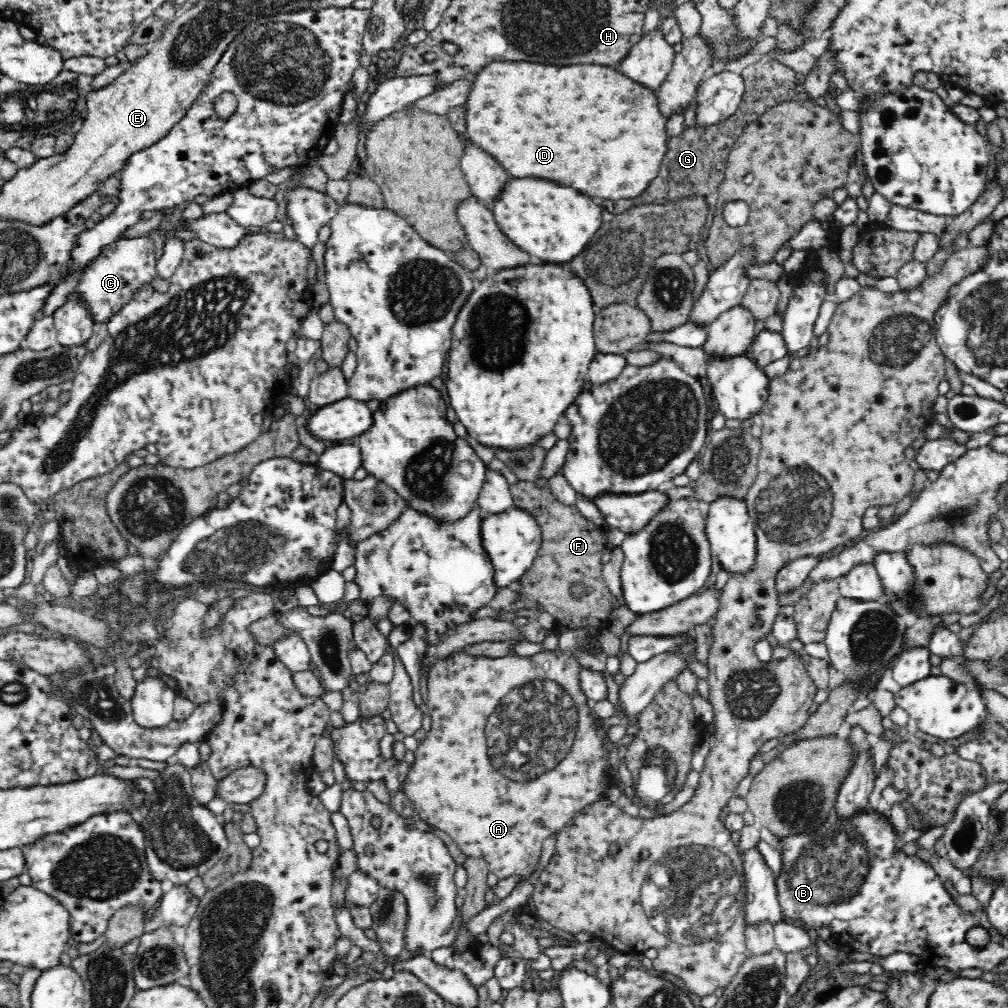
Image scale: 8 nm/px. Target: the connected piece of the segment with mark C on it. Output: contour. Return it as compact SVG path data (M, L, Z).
M140 235L140 238L119 238L115 242L106 244L101 248L96 258L82 270L78 284L73 288L79 302L85 304L89 316L96 324L106 324L112 316L116 316L138 294L142 286L151 283L157 278L154 274L154 258L142 258L152 256L152 238Z

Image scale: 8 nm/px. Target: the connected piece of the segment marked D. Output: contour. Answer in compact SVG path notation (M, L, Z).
M489 62L472 76L474 82L471 82L470 92L466 98L466 134L470 142L480 148L482 152L490 154L500 162L500 166L514 178L544 178L544 180L554 180L560 186L570 186L580 190L582 194L588 196L600 196L602 199L620 200L634 199L649 184L650 181L658 174L661 160L665 153L666 134L664 134L665 118L659 111L656 93L636 86L630 78L624 78L625 74L620 74L614 68L608 66L596 66L596 64L578 64L578 66L540 66L534 62Z

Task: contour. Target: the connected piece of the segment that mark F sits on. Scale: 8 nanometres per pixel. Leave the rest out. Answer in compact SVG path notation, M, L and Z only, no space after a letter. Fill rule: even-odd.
M518 480L510 484L515 508L524 510L535 517L541 530L541 543L532 566L520 579L522 600L536 602L542 610L550 613L562 626L574 629L586 625L600 626L607 622L612 612L612 593L603 580L602 556L610 544L604 532L593 521L587 520L576 507L562 504L549 486L538 486L534 481ZM580 582L586 588L586 595L580 600L570 597L570 586Z

